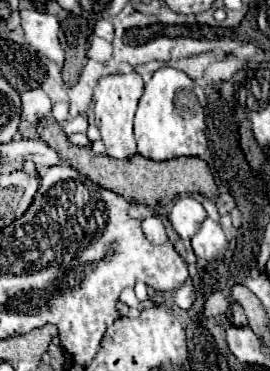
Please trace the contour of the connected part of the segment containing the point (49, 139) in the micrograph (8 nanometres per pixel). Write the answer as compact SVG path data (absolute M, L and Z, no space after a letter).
M50 120L48 124L44 124L38 130L40 140L44 140L50 148L54 148L60 158L70 164L74 170L78 170L82 176L90 178L94 184L112 190L120 196L124 196L128 202L134 204L146 204L146 206L156 206L156 204L168 204L174 200L174 196L178 194L202 194L208 198L216 198L218 196L218 188L216 182L212 178L212 172L208 168L208 164L204 160L198 158L190 158L190 160L166 160L166 164L158 164L154 160L146 160L144 156L132 156L128 160L116 160L110 156L96 156L92 152L90 146L86 148L78 148L74 144L70 144L70 140L66 138L66 134L58 128L56 120Z

